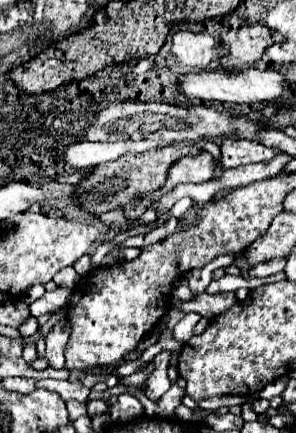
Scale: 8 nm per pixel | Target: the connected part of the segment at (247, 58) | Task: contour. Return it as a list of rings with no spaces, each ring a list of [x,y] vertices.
[[[242,25],[224,37],[226,53],[220,57],[224,69],[240,69],[244,65],[254,65],[272,41],[270,29],[266,25]]]

